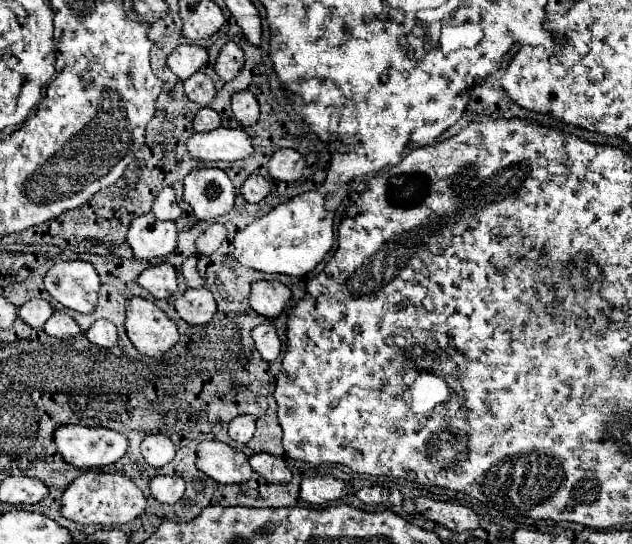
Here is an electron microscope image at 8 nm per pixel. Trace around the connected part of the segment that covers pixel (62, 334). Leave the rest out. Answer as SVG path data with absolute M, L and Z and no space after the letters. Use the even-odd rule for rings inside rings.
M55 311L51 315L51 319L43 325L43 331L51 337L59 337L59 339L69 339L69 337L75 337L81 333L79 325L75 323L75 319L67 313L61 313L61 311Z

